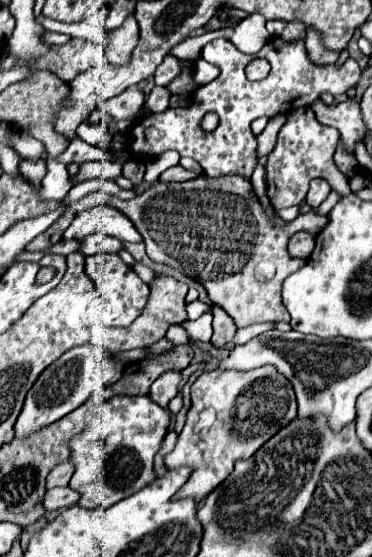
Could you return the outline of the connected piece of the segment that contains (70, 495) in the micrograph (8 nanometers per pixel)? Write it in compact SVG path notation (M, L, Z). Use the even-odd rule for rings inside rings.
M56 487L56 489L46 491L44 507L48 511L52 511L52 509L64 509L64 507L76 505L78 499L80 499L80 495L74 489L70 489L70 487Z

